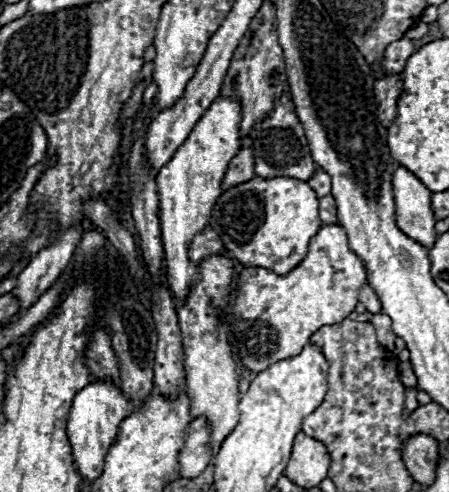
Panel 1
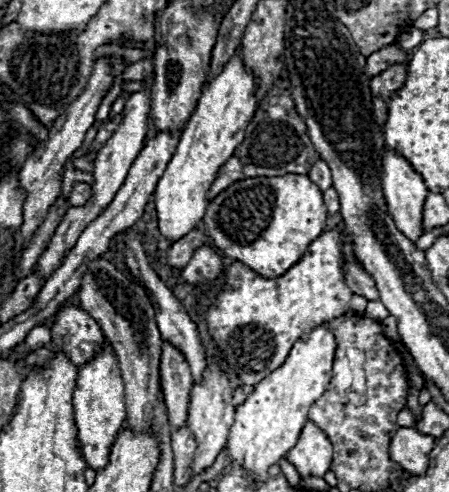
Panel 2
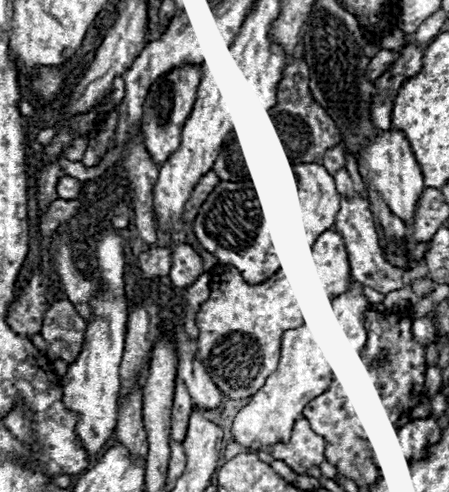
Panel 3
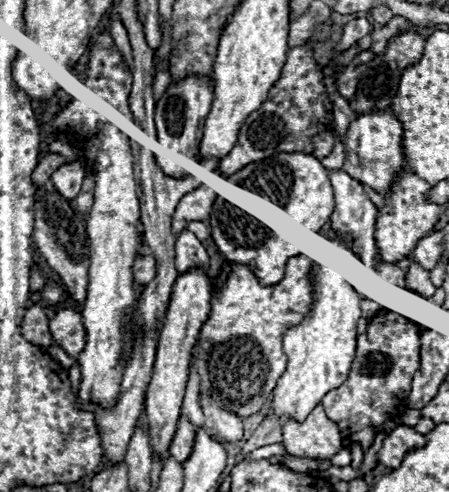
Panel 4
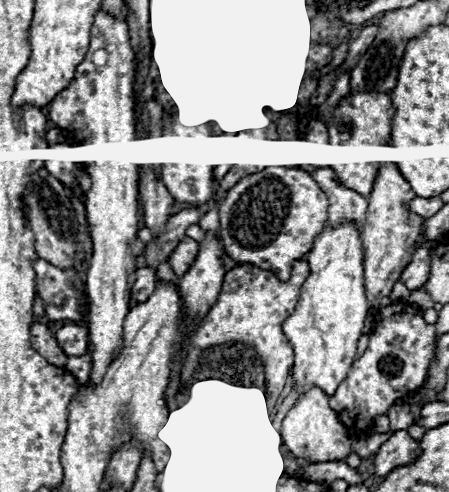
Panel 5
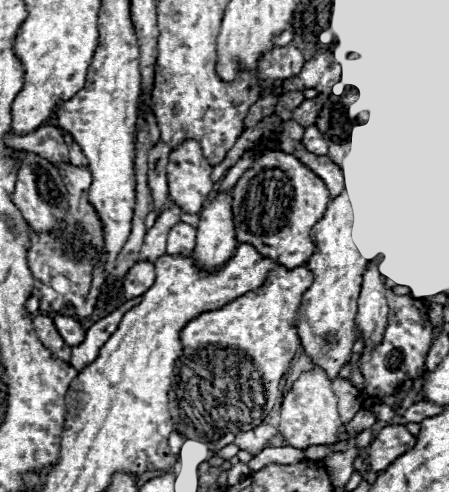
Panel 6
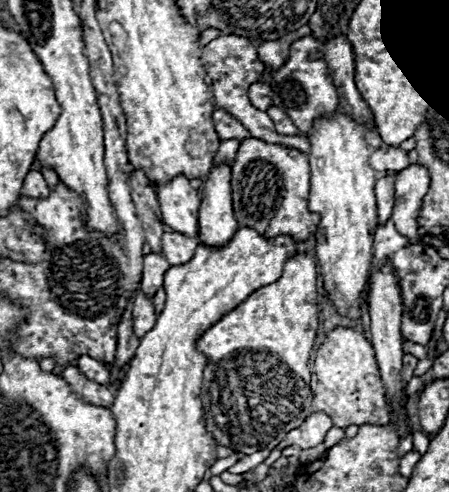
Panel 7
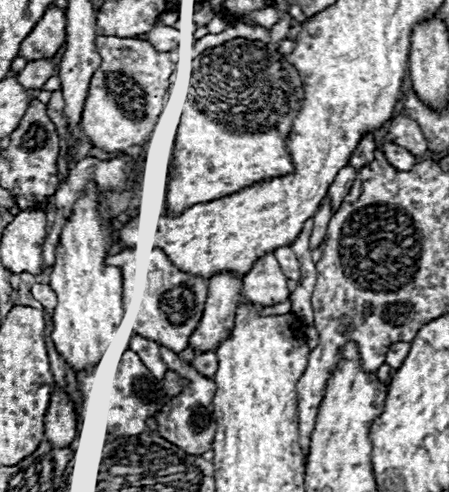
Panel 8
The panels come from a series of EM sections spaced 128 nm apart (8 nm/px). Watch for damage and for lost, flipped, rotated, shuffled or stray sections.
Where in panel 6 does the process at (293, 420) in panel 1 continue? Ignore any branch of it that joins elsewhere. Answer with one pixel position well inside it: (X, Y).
(327, 317)

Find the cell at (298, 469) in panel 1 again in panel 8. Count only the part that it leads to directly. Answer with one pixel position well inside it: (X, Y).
(126, 93)

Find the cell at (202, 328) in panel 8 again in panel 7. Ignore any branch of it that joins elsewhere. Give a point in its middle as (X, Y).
(218, 226)

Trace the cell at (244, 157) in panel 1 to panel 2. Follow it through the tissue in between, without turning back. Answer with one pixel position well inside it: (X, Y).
(232, 172)

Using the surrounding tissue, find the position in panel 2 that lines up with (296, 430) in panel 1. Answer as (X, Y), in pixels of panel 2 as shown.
(296, 430)

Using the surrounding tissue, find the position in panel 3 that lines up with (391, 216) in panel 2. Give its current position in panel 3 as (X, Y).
(397, 213)

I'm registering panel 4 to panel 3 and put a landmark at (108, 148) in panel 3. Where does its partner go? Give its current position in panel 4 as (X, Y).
(114, 149)

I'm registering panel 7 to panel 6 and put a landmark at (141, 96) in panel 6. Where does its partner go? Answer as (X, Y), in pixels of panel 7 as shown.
(105, 123)

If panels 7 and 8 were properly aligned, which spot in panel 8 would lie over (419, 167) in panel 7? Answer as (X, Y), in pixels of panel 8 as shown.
(5, 278)

